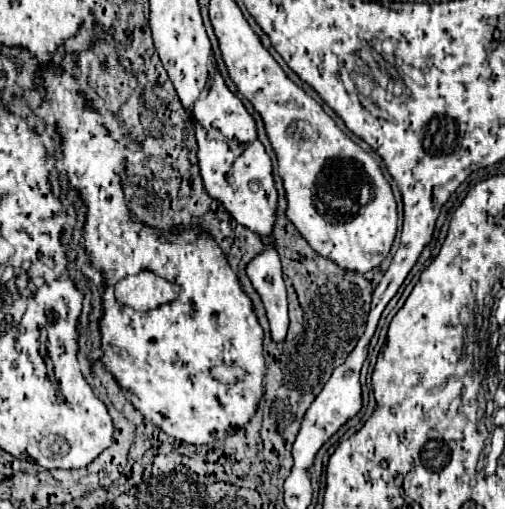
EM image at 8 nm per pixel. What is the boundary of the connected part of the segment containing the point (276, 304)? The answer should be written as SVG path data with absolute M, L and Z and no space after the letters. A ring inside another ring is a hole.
M272 247L262 251L248 263L246 273L254 289L262 297L266 317L270 323L272 341L282 343L288 331L288 305L286 305L286 287L280 271L278 253Z

